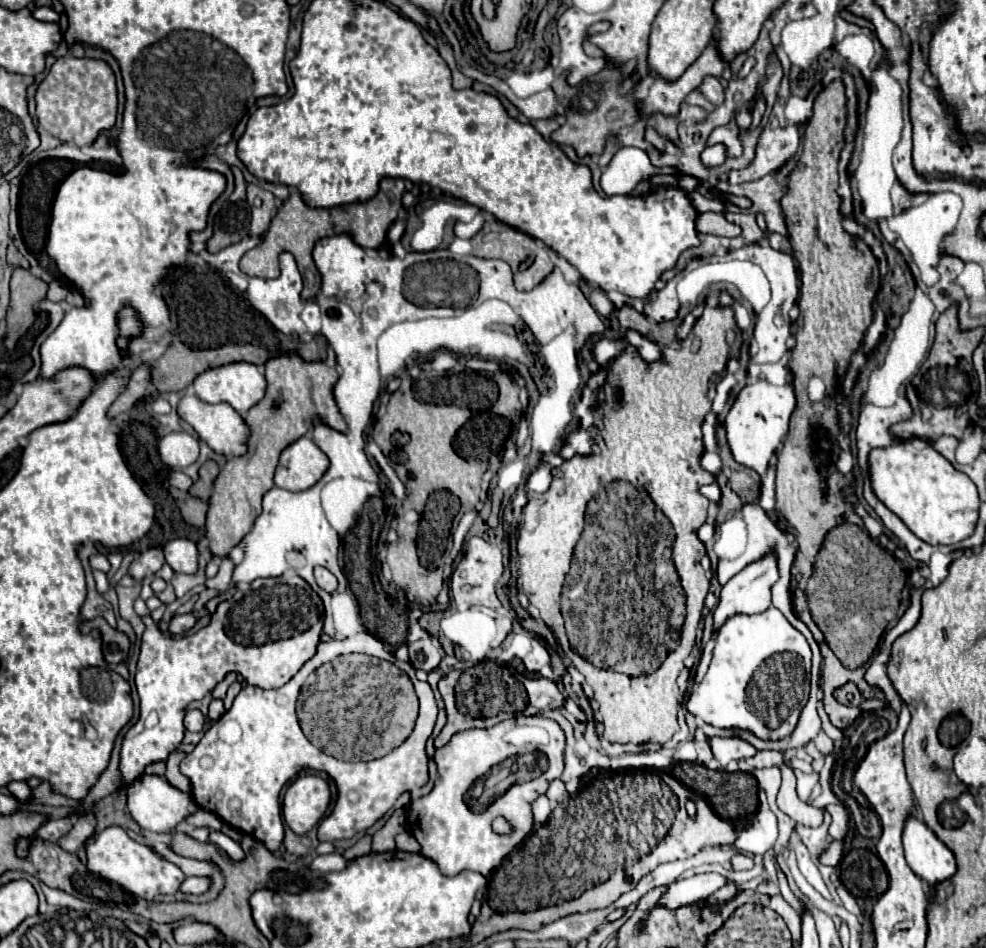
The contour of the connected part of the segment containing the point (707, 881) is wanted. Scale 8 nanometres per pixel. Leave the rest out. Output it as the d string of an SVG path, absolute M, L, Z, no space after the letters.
M710 872L710 874L698 874L688 880L678 880L676 884L670 884L668 892L662 896L660 904L664 908L678 908L686 904L696 904L700 900L706 900L716 890L726 886L730 880L722 874Z

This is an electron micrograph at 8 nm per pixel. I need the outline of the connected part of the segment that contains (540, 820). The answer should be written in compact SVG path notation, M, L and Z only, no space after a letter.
M540 796L540 798L536 798L532 803L532 813L534 818L536 818L537 824L544 824L548 820L551 812L550 802L548 802L546 796Z

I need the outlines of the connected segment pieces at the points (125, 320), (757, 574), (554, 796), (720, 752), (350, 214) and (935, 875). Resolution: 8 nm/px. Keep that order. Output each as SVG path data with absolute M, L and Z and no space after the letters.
M124 308L120 312L118 326L120 326L120 336L122 336L118 340L118 346L126 352L126 338L134 336L134 334L140 334L140 322L138 322L138 318L136 318L136 314L134 314L132 308Z
M770 550L762 560L756 560L754 564L748 564L744 570L740 570L734 578L730 578L720 592L718 606L714 610L714 624L720 628L730 616L734 614L760 614L770 606L770 590L778 580L778 558L776 552Z
M554 780L554 782L550 784L550 788L548 788L546 796L548 796L550 800L558 800L558 802L560 802L560 800L566 796L566 790L564 790L564 782L562 782L562 780Z
M714 736L714 738L710 738L710 746L712 746L714 758L722 766L726 766L730 760L740 760L740 758L748 758L748 756L756 754L756 748L738 736L730 736L730 738Z
M384 178L380 182L380 190L374 198L362 204L344 204L338 206L338 210L328 208L310 208L302 202L302 196L298 192L292 192L290 198L278 208L278 214L272 218L268 232L264 234L262 242L246 252L240 260L240 270L248 276L260 276L260 278L276 278L280 274L278 268L278 254L282 250L290 252L296 258L298 270L304 278L304 290L302 298L310 300L320 292L320 274L312 262L312 246L318 238L334 236L342 232L350 232L354 242L362 248L380 248L386 240L388 226L398 218L398 212L402 208L402 194L404 194L404 180L402 178Z
M918 808L906 816L906 828L902 830L902 844L908 866L922 876L930 886L950 878L956 872L954 854L942 840L926 826Z

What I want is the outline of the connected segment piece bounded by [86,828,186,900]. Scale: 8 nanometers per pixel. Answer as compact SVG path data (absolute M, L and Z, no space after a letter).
M106 828L102 832L102 838L96 838L92 844L88 844L86 856L88 856L90 872L94 872L110 882L116 882L124 890L128 890L140 898L146 898L146 900L152 900L158 894L176 894L182 880L186 878L184 872L176 864L166 862L164 858L154 854L144 844L132 840L124 828Z

